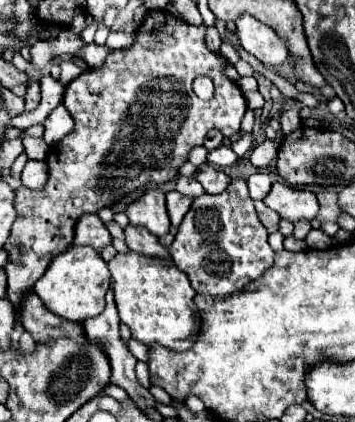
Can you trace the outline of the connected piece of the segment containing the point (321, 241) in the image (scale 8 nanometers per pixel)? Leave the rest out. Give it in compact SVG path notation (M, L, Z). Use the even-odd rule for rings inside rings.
M314 229L308 233L306 243L308 243L309 248L328 249L330 245L332 245L332 237L328 237L328 235L320 229Z

